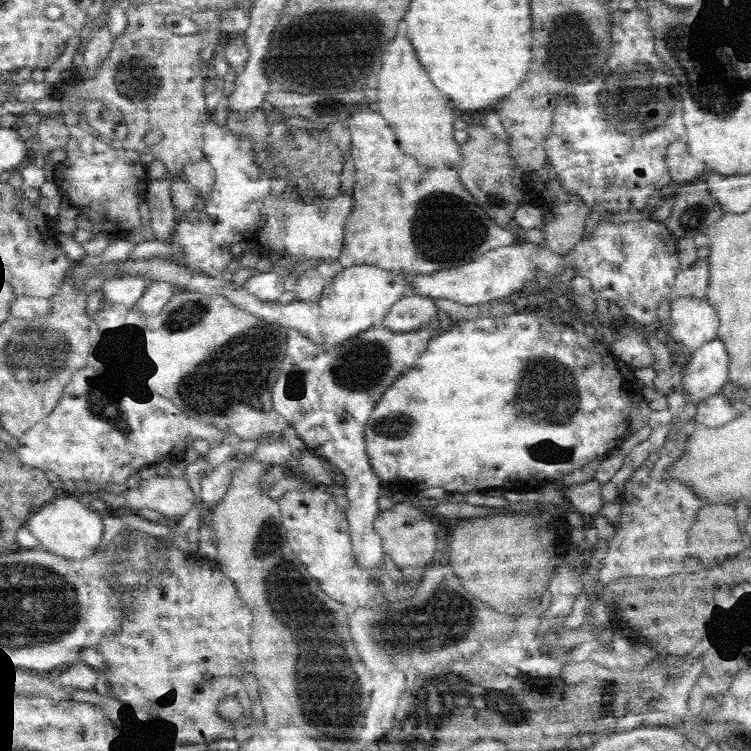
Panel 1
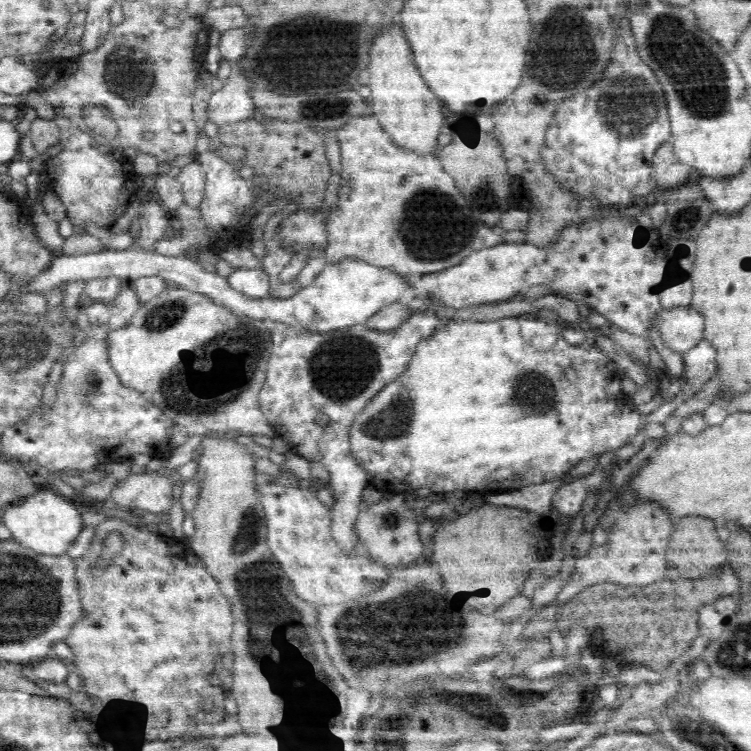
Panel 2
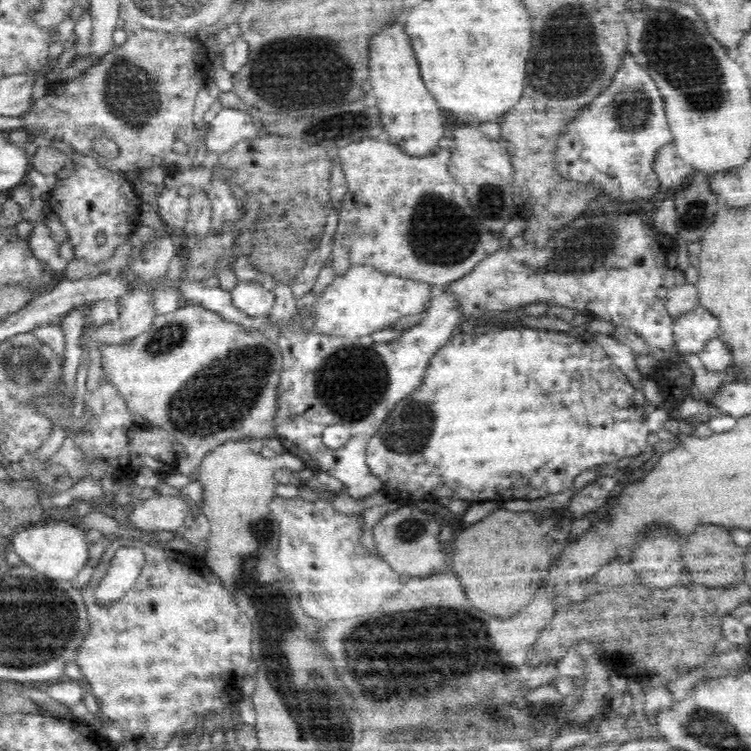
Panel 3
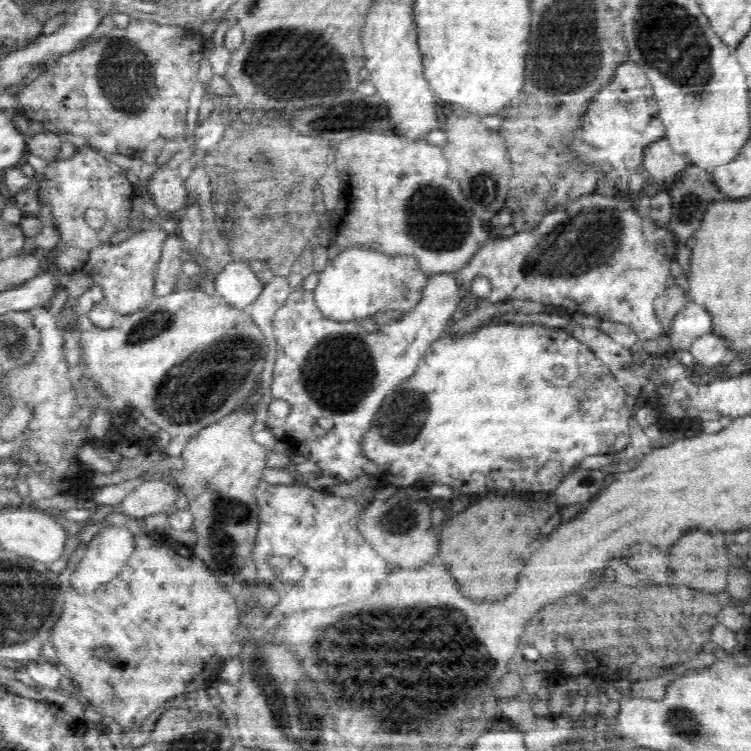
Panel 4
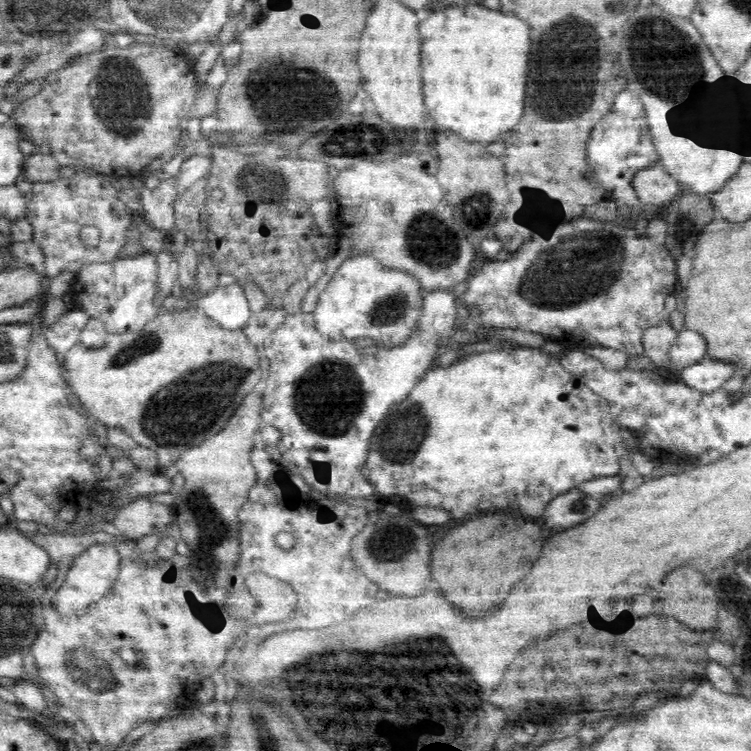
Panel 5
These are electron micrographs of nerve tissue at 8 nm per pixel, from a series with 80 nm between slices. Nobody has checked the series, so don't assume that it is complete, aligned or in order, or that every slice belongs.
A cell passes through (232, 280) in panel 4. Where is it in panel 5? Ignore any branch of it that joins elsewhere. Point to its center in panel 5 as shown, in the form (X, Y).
(227, 305)

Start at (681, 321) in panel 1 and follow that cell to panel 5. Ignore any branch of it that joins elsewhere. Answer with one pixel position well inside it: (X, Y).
(690, 347)

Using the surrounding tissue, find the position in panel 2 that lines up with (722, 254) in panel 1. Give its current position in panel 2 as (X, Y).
(709, 261)

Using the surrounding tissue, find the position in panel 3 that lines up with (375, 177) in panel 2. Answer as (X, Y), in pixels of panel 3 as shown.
(380, 188)

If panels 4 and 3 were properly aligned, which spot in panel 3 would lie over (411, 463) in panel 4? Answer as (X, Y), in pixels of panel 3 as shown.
(424, 473)

